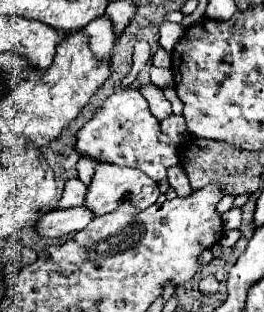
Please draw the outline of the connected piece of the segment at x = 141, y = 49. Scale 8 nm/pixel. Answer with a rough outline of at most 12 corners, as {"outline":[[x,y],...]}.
{"outline":[[145,41],[135,44],[133,66],[122,80],[131,86],[151,57]]}

